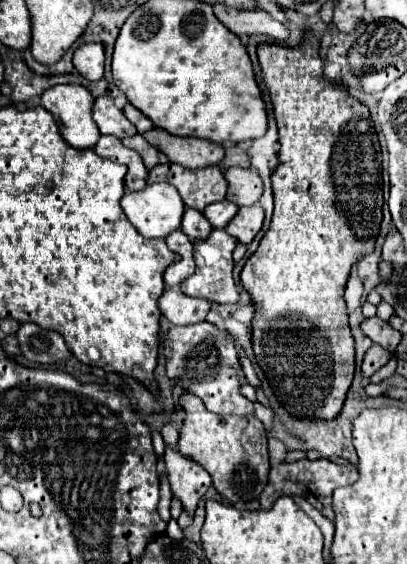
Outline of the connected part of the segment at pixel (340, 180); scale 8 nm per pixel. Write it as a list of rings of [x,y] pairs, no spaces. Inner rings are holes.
[[[305,31],[299,47],[283,47],[283,45],[261,43],[257,47],[257,55],[259,55],[259,63],[261,63],[261,69],[263,69],[265,85],[267,85],[269,95],[271,95],[275,121],[277,121],[277,127],[279,127],[281,149],[277,153],[277,159],[279,159],[277,169],[271,173],[273,195],[275,195],[273,219],[271,219],[271,225],[269,225],[265,237],[259,243],[259,249],[247,259],[247,263],[241,271],[243,287],[247,289],[247,293],[253,299],[253,305],[255,305],[255,317],[253,317],[253,323],[251,323],[253,349],[255,349],[255,355],[259,359],[259,365],[265,369],[265,375],[267,375],[277,399],[281,401],[281,405],[291,415],[295,415],[299,419],[331,419],[331,417],[339,415],[339,411],[343,407],[343,401],[345,401],[345,395],[349,391],[349,385],[353,381],[353,371],[355,371],[355,345],[353,345],[351,329],[347,325],[347,307],[345,307],[345,299],[343,299],[345,283],[347,283],[349,271],[357,263],[357,259],[361,255],[367,255],[367,253],[373,251],[375,239],[379,235],[379,225],[381,225],[381,219],[383,219],[383,213],[381,213],[381,207],[383,207],[381,147],[379,147],[377,131],[375,131],[375,125],[371,121],[367,105],[361,103],[359,99],[351,97],[345,85],[327,81],[323,77],[323,59],[319,57],[319,39],[311,31]]]

